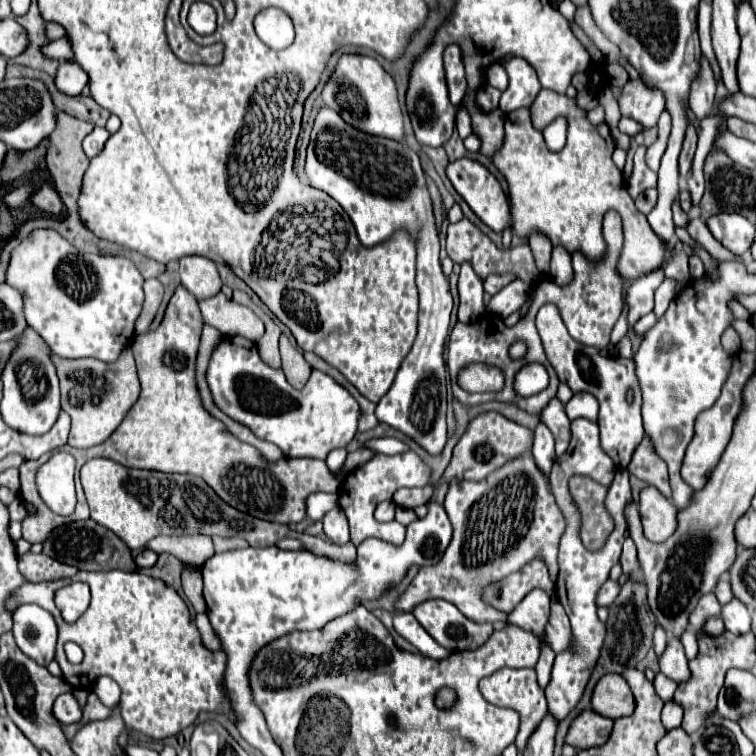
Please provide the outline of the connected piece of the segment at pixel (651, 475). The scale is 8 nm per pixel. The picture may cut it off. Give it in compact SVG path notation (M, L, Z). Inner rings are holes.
M649 437L641 441L641 445L635 449L633 459L627 467L635 477L643 479L645 483L651 483L657 487L665 497L671 497L671 487L669 487L669 475L667 475L667 465L655 455Z

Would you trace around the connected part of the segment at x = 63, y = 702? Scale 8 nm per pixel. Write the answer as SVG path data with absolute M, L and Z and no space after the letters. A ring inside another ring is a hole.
M63 693L63 695L59 695L55 699L53 715L61 725L69 725L69 723L81 721L81 707L79 707L77 699L73 697L73 693Z

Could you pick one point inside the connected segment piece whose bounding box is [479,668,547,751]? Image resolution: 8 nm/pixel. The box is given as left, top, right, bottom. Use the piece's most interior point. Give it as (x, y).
(518, 689)

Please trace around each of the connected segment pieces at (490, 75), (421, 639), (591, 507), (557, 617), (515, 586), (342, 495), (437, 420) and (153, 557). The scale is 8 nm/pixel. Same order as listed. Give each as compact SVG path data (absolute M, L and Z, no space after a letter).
M491 65L489 71L487 71L487 83L491 87L497 87L499 91L505 91L507 89L507 83L509 83L509 77L505 73L505 69L501 65Z
M395 615L395 631L429 659L443 661L443 659L451 657L451 653L453 653L445 647L439 647L437 641L419 625L419 621L413 615Z
M571 477L569 493L581 513L581 539L589 551L603 547L607 533L613 529L613 519L603 507L607 487L595 483L589 477Z
M553 599L553 609L551 609L551 619L547 623L545 641L553 647L555 653L561 653L563 649L567 649L567 645L571 641L571 625L569 625L565 609L561 607L561 603L557 599Z
M539 559L527 563L521 571L511 573L505 579L487 585L487 589L483 589L483 601L487 601L487 605L503 613L511 613L515 605L535 587L547 591L549 595L555 591L555 585L549 579L547 567Z
M413 451L399 453L399 455L373 455L367 463L351 471L345 477L345 481L341 481L341 487L339 487L339 507L347 515L349 529L351 529L351 543L357 547L361 541L369 537L377 537L393 545L401 545L405 541L406 526L396 520L379 523L375 521L373 511L381 501L391 501L393 493L399 487L425 487L429 481L429 475L431 475L429 467Z
M323 105L315 115L311 139L307 145L305 173L309 177L311 187L325 191L345 209L345 213L349 215L349 219L353 221L353 225L357 229L359 241L365 247L383 243L397 229L409 229L409 233L419 237L419 241L417 241L417 289L419 289L417 337L415 337L411 351L403 359L391 389L377 403L375 415L381 423L387 423L393 429L409 435L429 455L439 455L447 441L447 367L445 367L443 351L445 351L445 339L447 339L447 329L449 329L453 297L449 293L449 281L443 277L443 271L439 265L439 235L437 235L433 207L431 207L431 199L429 199L429 191L425 185L425 175L423 175L421 163L419 163L419 157L403 141L391 141L385 137L375 137L375 135L363 133L361 129L347 125L339 117L339 113L335 113L327 105Z
M143 549L137 557L135 557L135 563L137 563L137 567L153 567L155 565L155 561L157 561L157 553L155 551L151 551L151 549Z

